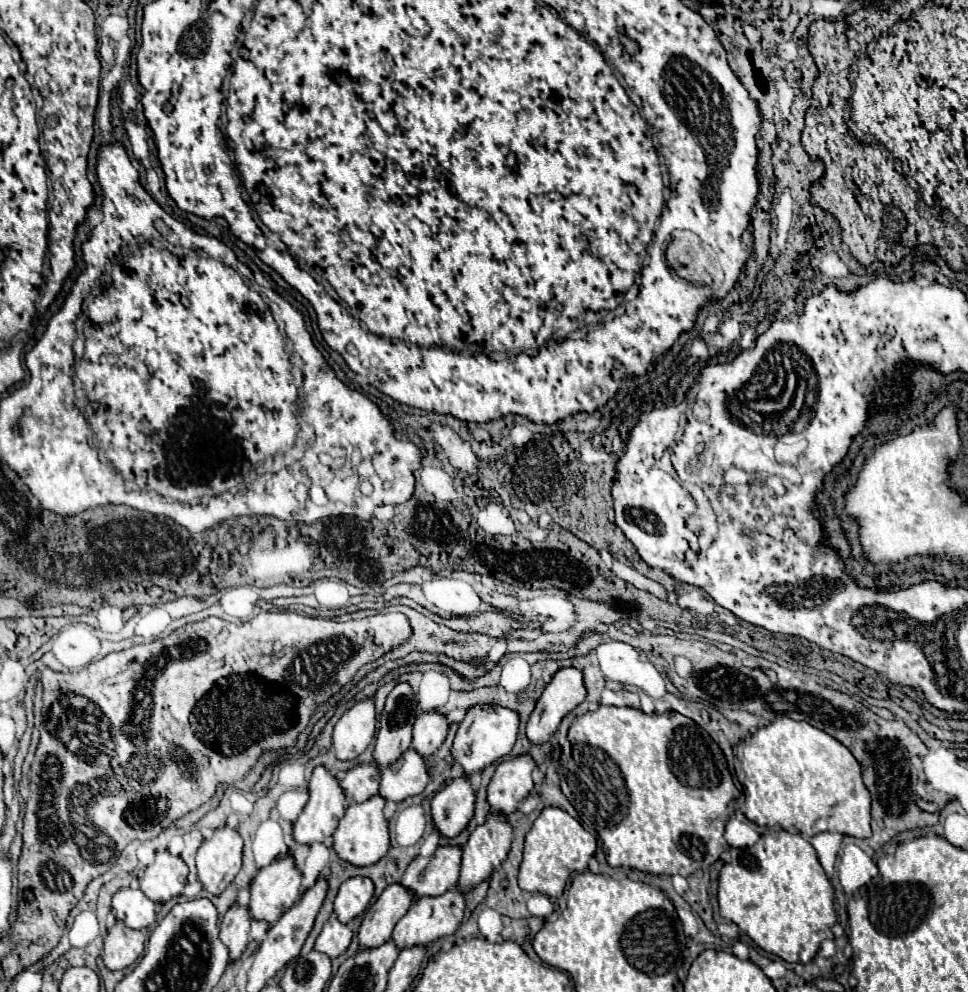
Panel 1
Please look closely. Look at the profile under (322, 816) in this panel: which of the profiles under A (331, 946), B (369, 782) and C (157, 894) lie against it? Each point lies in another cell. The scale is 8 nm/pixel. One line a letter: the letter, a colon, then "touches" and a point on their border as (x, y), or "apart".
A: apart
B: touches (344, 795)
C: apart

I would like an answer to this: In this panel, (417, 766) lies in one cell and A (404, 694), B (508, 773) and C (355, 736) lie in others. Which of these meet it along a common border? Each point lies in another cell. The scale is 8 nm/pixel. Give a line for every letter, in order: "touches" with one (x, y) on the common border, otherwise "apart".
A: touches (397, 759)
B: apart
C: apart

